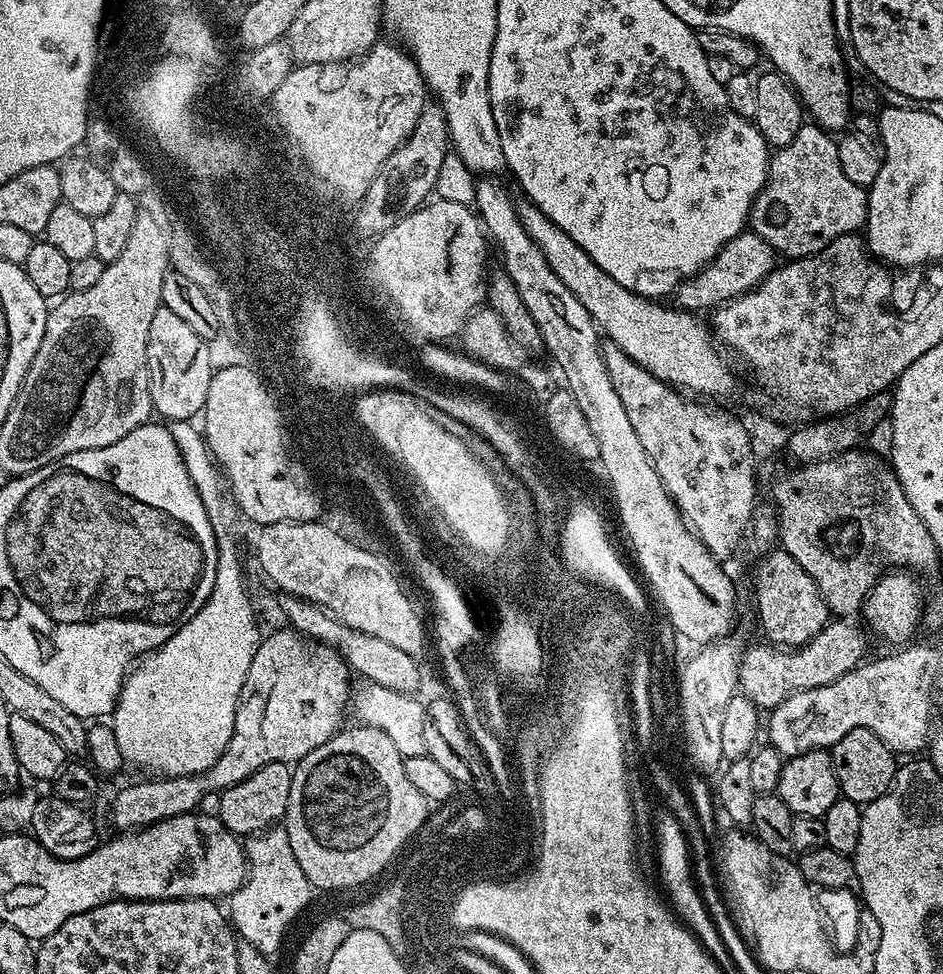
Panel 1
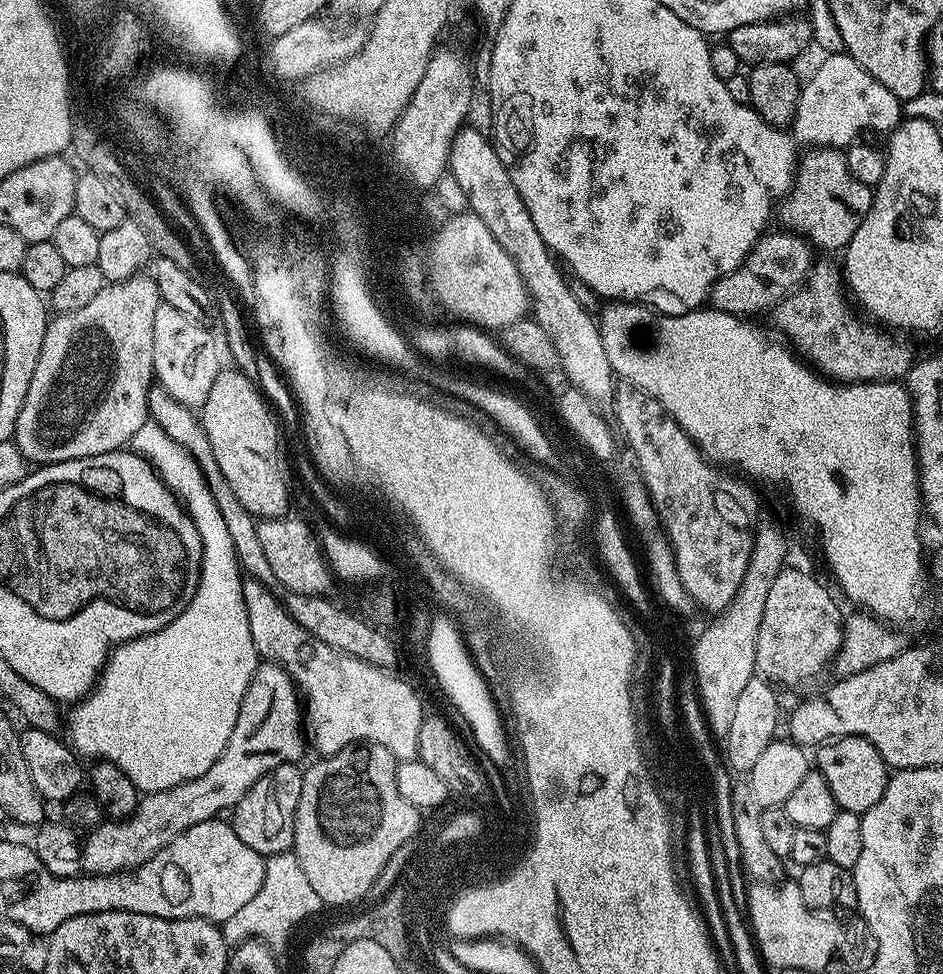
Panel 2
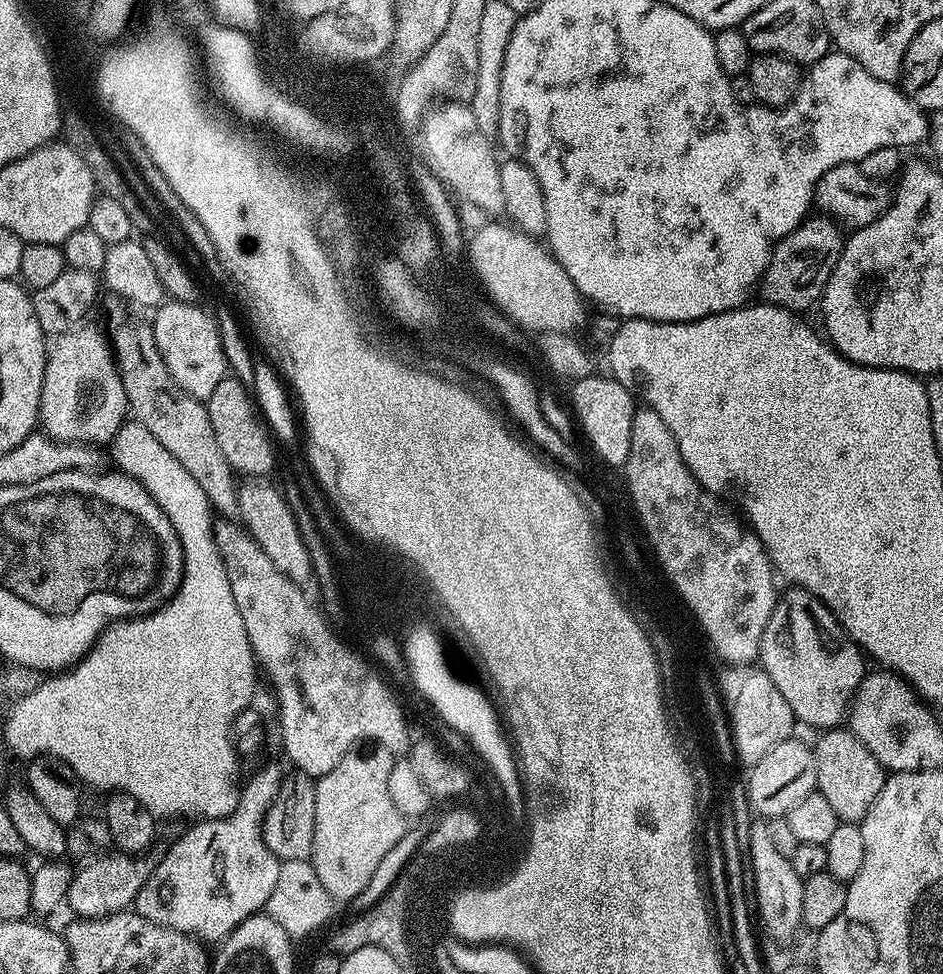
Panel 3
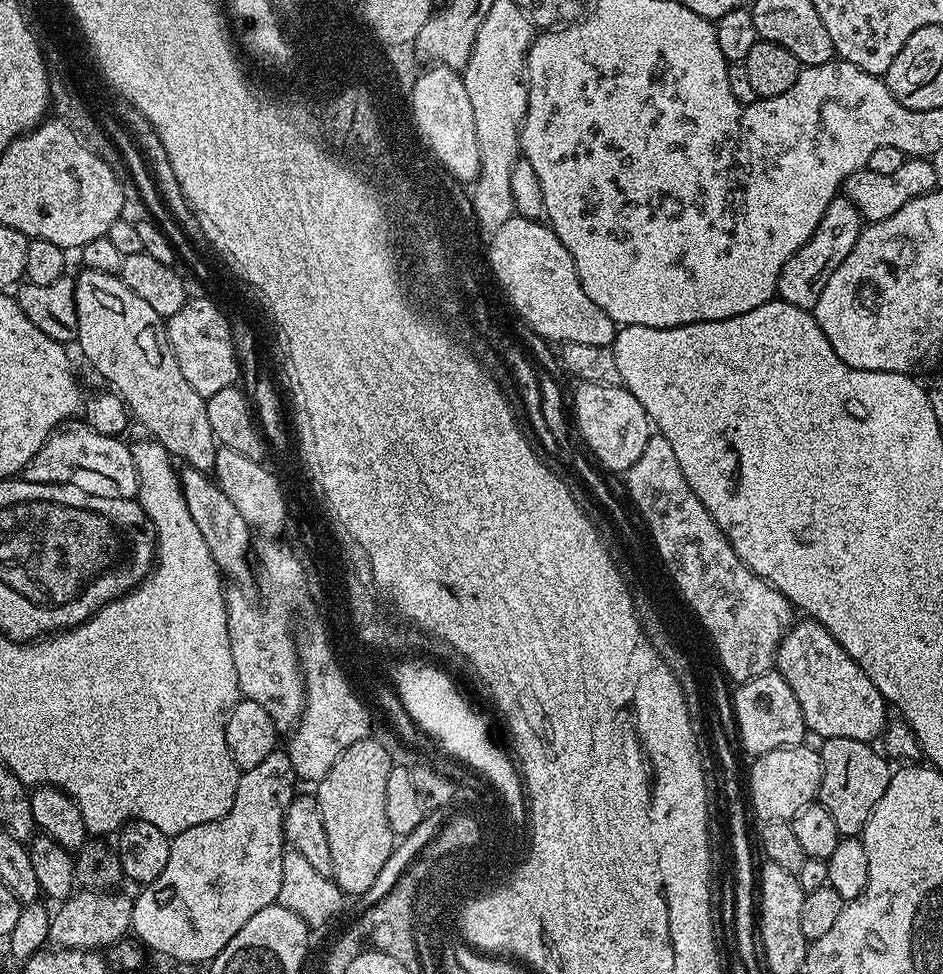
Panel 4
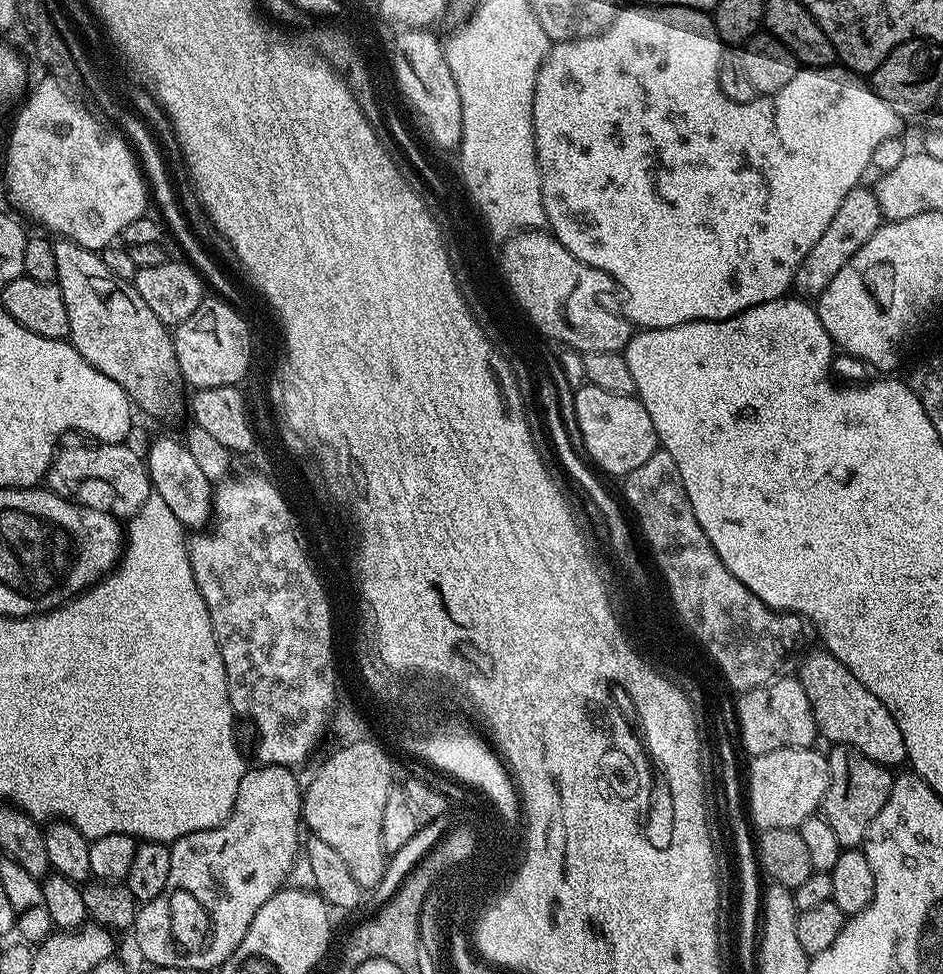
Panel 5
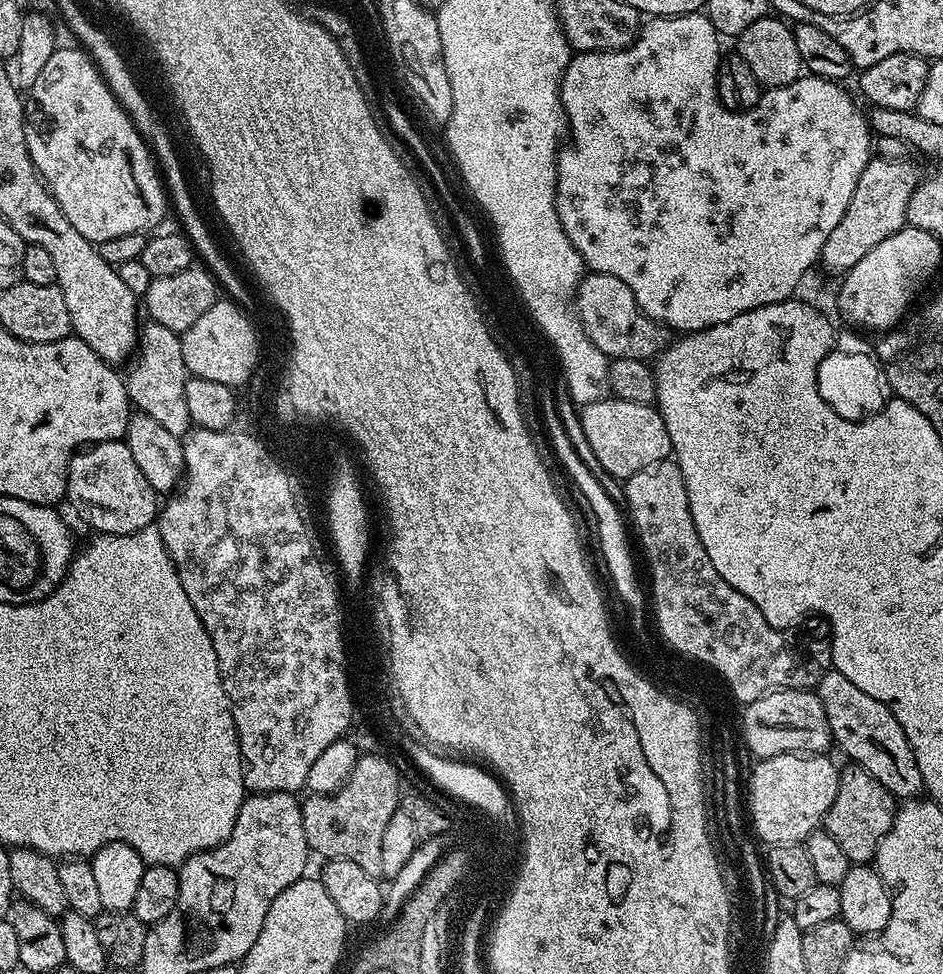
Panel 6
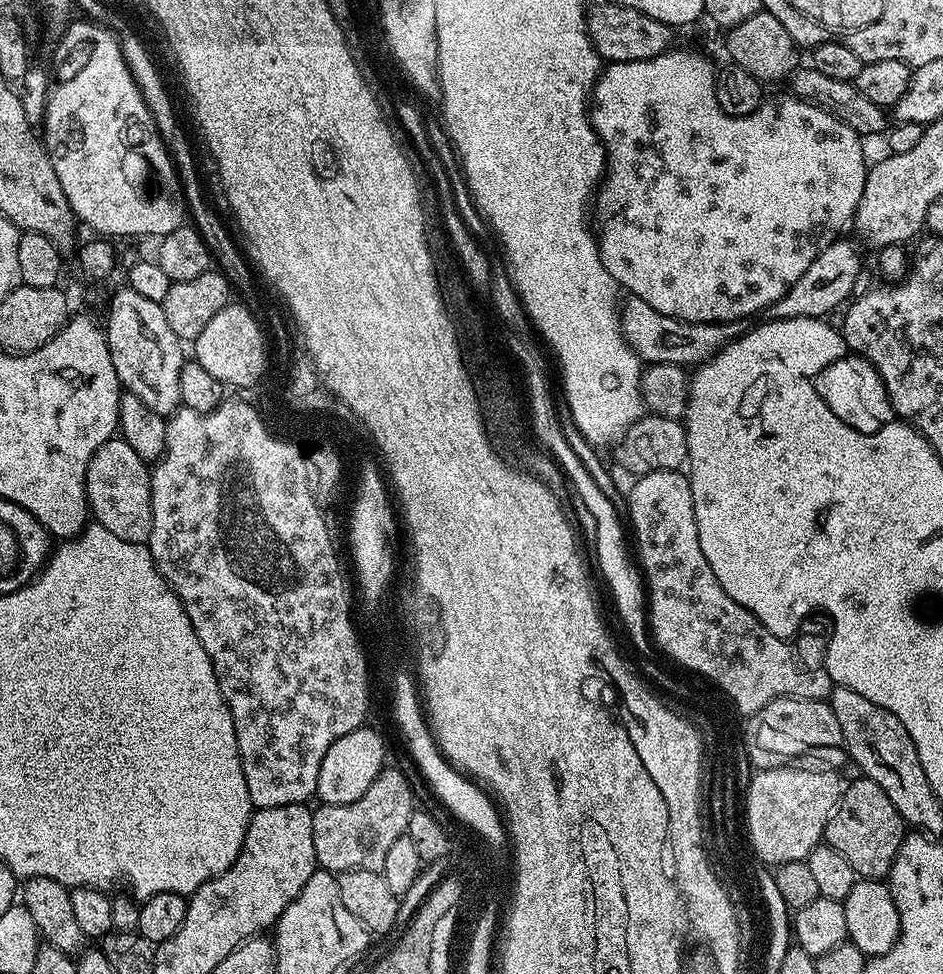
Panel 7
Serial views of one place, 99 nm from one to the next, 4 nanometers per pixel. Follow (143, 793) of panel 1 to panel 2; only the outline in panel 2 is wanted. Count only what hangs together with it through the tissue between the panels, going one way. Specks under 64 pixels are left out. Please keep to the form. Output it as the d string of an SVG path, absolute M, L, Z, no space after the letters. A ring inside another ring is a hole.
M264 662L257 667L254 678L242 698L230 742L226 750L198 778L170 786L170 790L141 795L136 809L129 816L108 818L96 825L82 840L80 866L85 873L108 876L111 872L126 872L137 868L158 854L178 834L198 822L217 819L220 811L231 810L236 803L266 774L280 764L296 764L306 749L306 737L302 727L302 700L295 682L280 664Z

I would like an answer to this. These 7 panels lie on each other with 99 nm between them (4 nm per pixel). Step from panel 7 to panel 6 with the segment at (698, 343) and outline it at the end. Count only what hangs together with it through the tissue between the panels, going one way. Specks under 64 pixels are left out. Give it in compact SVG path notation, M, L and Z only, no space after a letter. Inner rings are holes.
M592 272L581 279L576 288L574 308L590 342L594 342L594 346L598 346L598 350L612 360L634 358L648 362L659 357L670 343L669 329L637 308L630 286L605 272Z

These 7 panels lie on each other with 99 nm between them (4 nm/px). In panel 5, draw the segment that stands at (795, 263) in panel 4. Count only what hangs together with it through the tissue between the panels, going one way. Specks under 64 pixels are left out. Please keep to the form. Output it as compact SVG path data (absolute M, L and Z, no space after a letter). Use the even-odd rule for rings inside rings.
M857 186L850 190L850 194L846 194L842 206L838 206L838 214L834 214L830 226L826 226L826 234L822 234L822 238L814 242L814 250L810 250L802 266L798 266L794 281L797 289L800 287L802 291L813 294L823 292L826 286L830 286L834 274L838 274L838 270L842 270L842 266L846 266L846 262L850 262L850 258L854 258L860 247L880 229L880 203L875 191L871 187L864 187Z

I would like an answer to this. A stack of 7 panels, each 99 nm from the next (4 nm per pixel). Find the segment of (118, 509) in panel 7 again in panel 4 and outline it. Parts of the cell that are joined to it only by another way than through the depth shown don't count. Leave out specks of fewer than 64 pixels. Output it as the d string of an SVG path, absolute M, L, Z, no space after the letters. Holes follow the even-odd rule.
M91 426L83 427L65 427L48 436L38 454L34 454L34 458L30 458L24 467L23 479L35 484L70 484L78 481L86 494L100 498L133 499L138 490L138 474L131 447L127 443L124 445L120 436L107 436L95 432Z

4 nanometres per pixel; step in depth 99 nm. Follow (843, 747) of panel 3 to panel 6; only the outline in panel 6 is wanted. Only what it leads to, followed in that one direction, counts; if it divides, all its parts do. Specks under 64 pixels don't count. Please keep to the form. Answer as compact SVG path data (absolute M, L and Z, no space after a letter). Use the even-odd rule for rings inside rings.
M851 762L845 765L840 768L838 794L834 794L834 802L824 815L822 827L838 842L849 865L868 864L875 861L878 842L894 822L898 800L878 782L878 778L874 778L874 774L870 774L870 770Z

